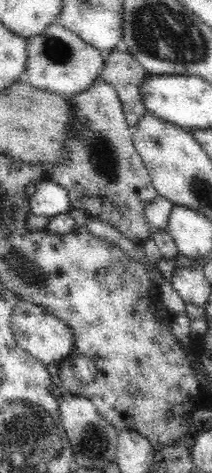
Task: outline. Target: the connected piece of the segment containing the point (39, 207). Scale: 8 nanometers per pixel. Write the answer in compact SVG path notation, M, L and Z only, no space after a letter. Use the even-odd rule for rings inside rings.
M48 179L36 183L36 191L29 198L29 208L30 212L49 218L72 210L68 191Z

